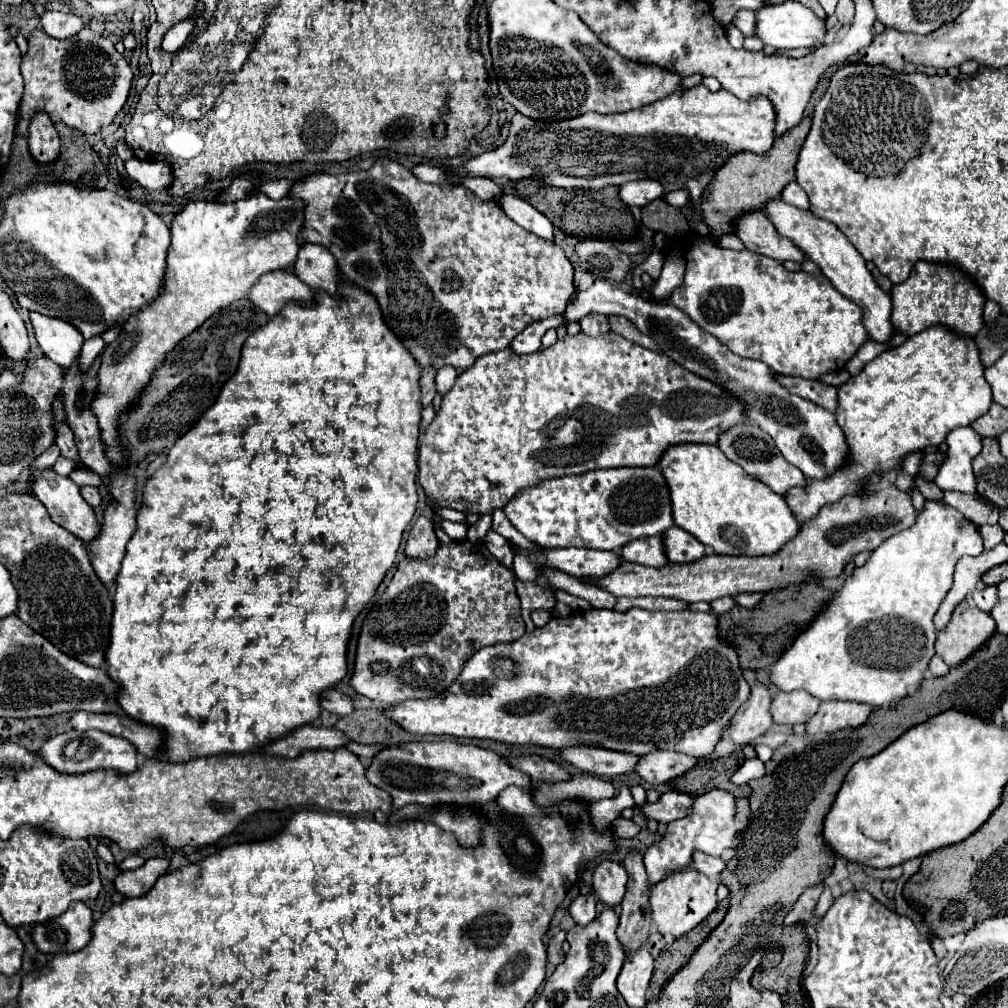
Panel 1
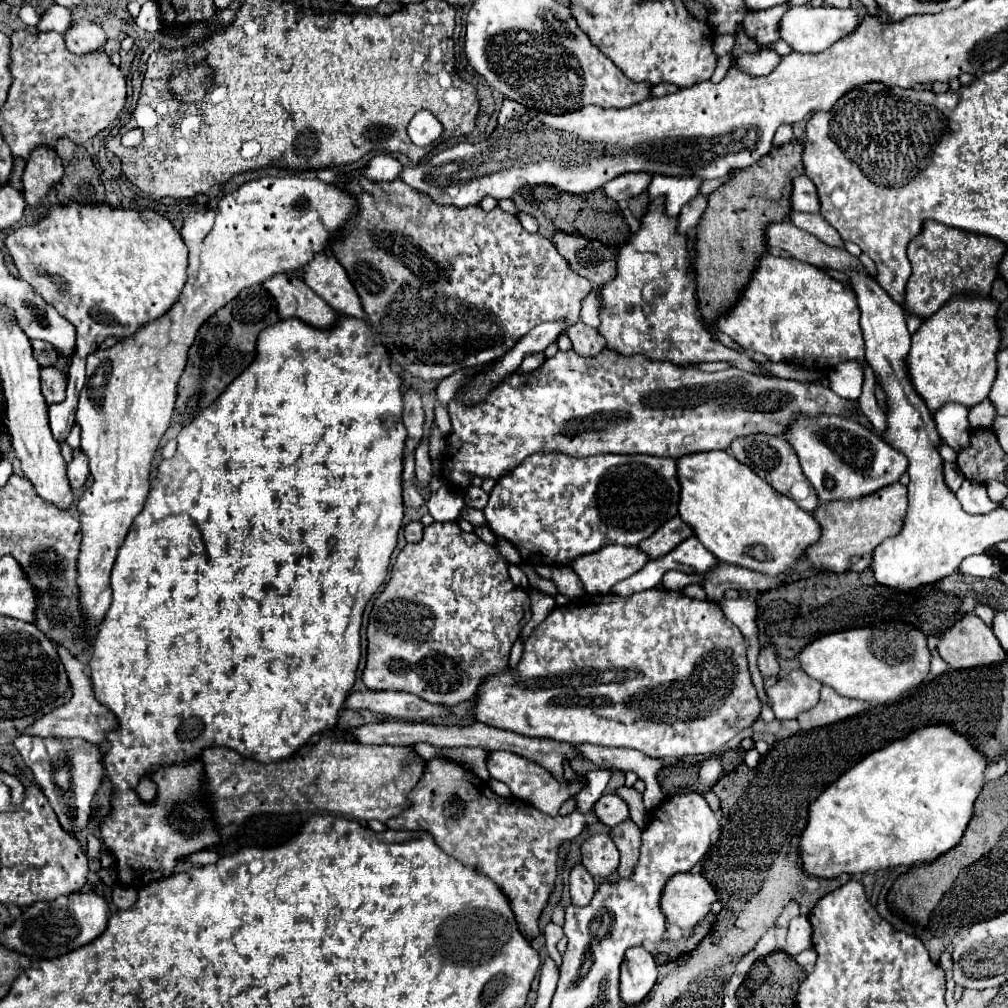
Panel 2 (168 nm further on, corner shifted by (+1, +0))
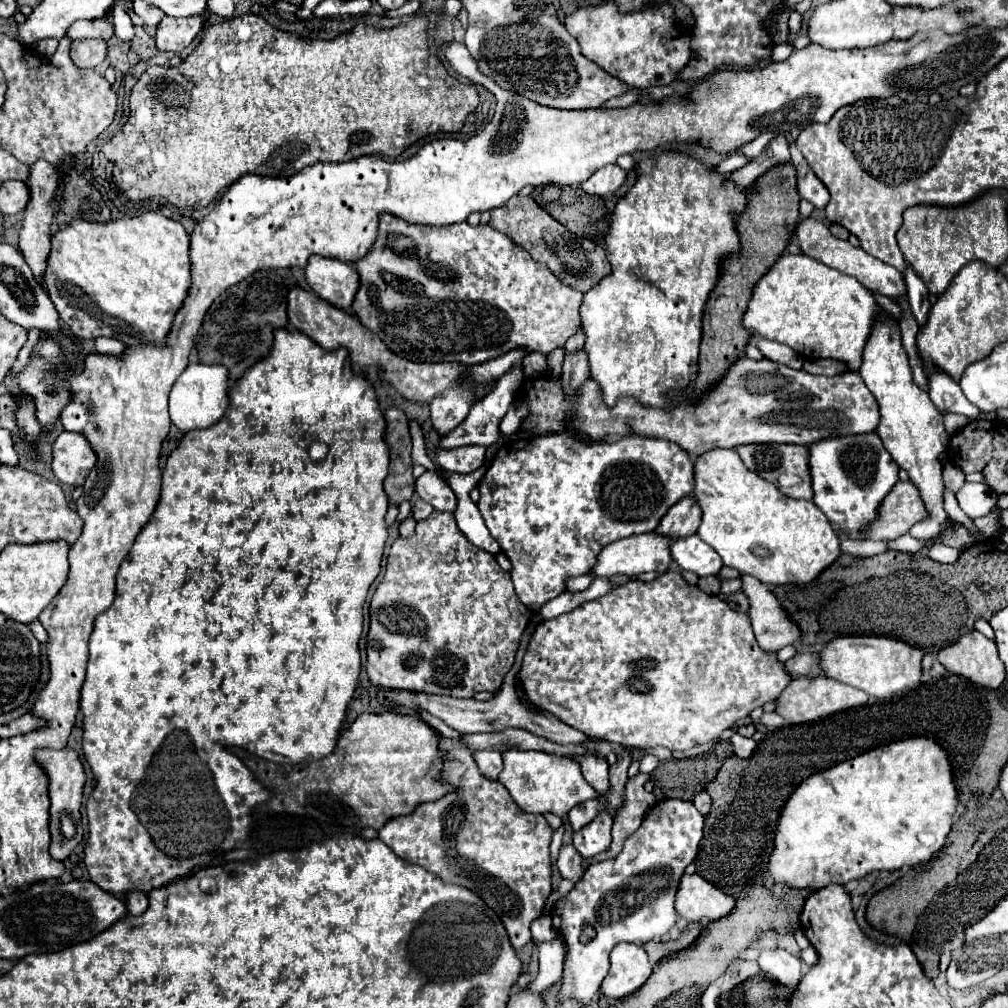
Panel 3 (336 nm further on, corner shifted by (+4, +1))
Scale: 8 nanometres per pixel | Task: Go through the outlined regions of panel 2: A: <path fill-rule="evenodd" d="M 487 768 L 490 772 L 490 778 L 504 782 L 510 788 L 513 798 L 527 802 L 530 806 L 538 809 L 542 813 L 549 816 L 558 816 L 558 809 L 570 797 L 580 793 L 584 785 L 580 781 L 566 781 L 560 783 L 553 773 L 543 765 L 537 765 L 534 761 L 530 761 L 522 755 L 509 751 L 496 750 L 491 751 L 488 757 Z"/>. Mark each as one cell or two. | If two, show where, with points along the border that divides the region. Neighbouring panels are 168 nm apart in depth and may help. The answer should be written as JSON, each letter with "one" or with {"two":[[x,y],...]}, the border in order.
{"A":"one"}

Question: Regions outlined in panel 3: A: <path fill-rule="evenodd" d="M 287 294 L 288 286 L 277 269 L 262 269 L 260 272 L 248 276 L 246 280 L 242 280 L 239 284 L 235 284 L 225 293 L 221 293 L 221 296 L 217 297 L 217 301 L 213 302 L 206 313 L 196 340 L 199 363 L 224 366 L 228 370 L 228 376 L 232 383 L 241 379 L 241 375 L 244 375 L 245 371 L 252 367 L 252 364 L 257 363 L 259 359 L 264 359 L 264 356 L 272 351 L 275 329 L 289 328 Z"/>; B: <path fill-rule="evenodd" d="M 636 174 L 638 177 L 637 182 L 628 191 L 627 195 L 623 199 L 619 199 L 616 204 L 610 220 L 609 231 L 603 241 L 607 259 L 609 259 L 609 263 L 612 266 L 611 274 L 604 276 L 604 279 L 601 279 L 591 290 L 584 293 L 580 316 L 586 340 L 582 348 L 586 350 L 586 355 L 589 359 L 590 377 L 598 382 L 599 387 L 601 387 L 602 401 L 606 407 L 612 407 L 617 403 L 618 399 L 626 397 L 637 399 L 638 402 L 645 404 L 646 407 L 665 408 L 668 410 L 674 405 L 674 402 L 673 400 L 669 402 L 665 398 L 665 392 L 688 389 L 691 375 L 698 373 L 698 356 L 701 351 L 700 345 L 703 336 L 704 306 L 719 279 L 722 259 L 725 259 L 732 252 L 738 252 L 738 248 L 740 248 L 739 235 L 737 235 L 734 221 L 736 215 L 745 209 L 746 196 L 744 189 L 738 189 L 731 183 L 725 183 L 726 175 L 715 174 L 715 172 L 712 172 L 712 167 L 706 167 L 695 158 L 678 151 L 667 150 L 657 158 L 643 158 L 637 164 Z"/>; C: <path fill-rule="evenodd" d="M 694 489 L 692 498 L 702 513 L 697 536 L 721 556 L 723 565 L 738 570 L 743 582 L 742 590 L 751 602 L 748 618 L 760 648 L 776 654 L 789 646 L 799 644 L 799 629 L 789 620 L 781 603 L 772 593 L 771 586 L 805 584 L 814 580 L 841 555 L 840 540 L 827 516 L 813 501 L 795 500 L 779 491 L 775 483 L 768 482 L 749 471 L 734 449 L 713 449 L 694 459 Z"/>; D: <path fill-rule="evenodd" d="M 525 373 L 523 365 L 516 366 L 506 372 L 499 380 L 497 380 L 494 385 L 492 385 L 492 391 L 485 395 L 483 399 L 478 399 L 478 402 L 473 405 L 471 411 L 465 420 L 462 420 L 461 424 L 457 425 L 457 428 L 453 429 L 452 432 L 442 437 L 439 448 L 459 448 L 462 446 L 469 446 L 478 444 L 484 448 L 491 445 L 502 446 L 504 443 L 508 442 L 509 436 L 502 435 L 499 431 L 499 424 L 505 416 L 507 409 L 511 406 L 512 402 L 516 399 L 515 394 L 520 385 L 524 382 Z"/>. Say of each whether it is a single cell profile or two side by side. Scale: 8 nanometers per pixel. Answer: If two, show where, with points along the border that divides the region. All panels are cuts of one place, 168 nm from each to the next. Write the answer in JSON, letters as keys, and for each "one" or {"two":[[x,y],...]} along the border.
{"A":"one","B":"one","C":{"two":[[741,575],[752,575],[770,586]]},"D":"one"}

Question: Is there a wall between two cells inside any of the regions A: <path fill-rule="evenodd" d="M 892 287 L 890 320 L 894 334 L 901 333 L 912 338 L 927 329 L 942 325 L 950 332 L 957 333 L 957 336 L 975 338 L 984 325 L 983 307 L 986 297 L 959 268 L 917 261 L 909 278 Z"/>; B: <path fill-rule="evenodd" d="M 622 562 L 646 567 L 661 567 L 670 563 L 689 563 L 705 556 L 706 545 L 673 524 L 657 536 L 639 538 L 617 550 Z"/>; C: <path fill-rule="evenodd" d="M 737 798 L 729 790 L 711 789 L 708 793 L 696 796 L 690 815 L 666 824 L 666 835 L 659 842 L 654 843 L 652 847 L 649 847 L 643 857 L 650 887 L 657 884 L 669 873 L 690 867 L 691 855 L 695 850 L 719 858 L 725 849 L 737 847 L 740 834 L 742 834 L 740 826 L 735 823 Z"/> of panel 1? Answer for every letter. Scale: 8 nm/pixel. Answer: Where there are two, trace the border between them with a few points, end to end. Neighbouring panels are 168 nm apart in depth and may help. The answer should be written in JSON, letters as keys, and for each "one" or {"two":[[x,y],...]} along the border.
{"A":"one","B":{"two":[[660,534],[664,555],[668,561]]},"C":"one"}

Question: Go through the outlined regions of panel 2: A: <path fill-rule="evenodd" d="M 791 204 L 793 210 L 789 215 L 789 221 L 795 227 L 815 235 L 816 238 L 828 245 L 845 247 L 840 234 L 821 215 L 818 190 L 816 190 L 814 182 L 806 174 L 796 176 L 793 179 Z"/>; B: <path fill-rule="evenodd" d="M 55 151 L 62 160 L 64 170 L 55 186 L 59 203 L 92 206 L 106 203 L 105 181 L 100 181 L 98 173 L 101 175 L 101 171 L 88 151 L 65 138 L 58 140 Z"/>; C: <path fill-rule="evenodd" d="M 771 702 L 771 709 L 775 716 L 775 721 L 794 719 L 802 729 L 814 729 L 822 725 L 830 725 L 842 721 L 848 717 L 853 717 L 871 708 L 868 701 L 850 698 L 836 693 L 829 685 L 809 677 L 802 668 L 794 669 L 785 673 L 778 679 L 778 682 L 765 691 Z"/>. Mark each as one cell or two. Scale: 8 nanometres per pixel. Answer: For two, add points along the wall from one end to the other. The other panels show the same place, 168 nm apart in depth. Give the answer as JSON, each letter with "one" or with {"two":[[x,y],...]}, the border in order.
{"A":{"two":[[792,210],[806,212],[820,212]]},"B":"one","C":{"two":[[822,683],[819,690],[819,699],[813,706],[800,712],[795,719]]}}

